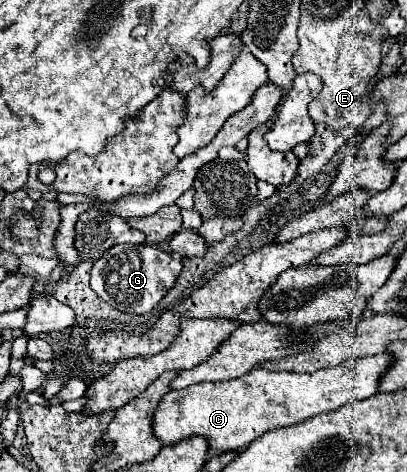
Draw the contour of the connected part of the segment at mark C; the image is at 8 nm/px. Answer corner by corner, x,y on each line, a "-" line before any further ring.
380,353
374,357
346,359
336,367
314,373
252,369
232,381
194,383
162,397
152,419
152,429
162,445
176,445
194,435
202,435
210,451
238,453
266,431
298,425
314,415
336,411
350,401
372,397
378,391
378,377
386,371
388,363
390,355

